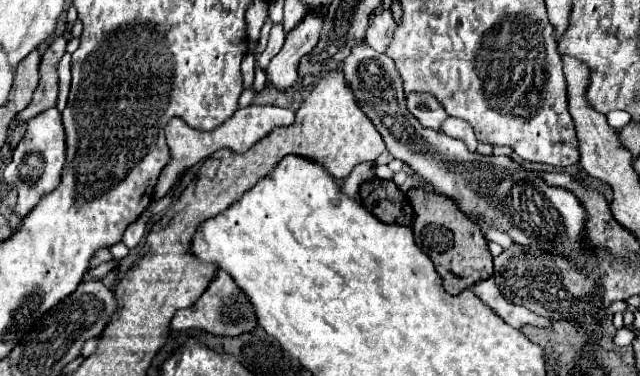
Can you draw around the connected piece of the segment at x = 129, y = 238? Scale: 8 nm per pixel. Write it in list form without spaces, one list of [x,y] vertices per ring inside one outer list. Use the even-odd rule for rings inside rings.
[[[142,215],[138,221],[134,221],[134,223],[126,229],[126,233],[124,233],[124,237],[122,237],[122,243],[124,243],[128,249],[134,249],[134,247],[140,243],[140,239],[142,239],[144,233],[146,233],[148,221],[150,221],[150,217]]]

